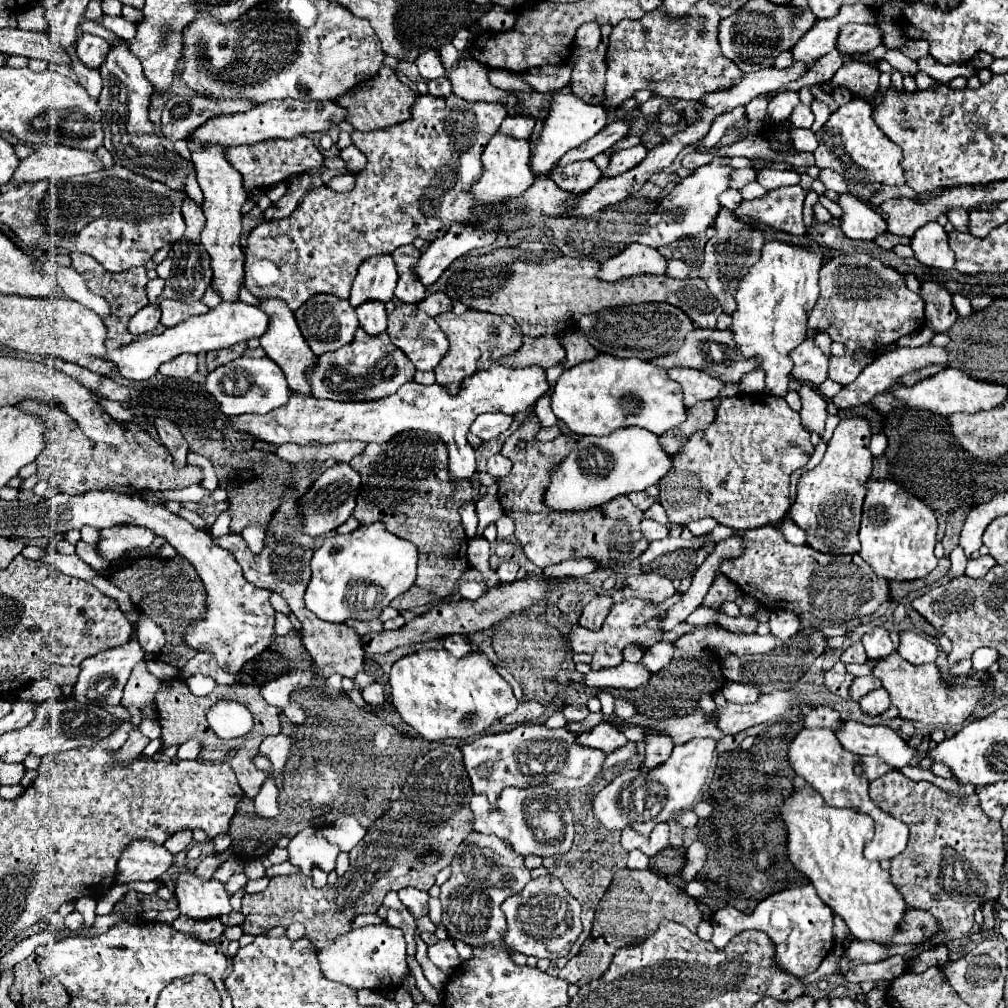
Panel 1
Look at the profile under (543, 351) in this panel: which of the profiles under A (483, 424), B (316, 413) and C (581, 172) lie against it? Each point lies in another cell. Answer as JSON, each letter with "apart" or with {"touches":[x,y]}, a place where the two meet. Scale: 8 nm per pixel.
{"A":"apart","B":{"touches":[522,366]},"C":"apart"}

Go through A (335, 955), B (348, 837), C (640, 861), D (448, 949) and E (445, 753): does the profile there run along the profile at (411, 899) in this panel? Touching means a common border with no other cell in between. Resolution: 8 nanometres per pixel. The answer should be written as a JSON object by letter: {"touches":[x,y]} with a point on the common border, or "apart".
{"A":"apart","B":"apart","C":"apart","D":"apart","E":{"touches":[413,887]}}

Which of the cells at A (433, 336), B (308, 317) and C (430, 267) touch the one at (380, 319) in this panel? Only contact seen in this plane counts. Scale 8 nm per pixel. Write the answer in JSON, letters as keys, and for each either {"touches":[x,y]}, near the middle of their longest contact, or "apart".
{"A":{"touches":[387,322]},"B":{"touches":[357,318]},"C":"apart"}

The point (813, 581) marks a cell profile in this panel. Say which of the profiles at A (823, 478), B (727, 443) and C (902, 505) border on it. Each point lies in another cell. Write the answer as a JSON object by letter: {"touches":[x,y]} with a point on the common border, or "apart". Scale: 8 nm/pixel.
{"A":{"touches":[830,553]},"B":{"touches":[759,526]},"C":{"touches":[871,568]}}

